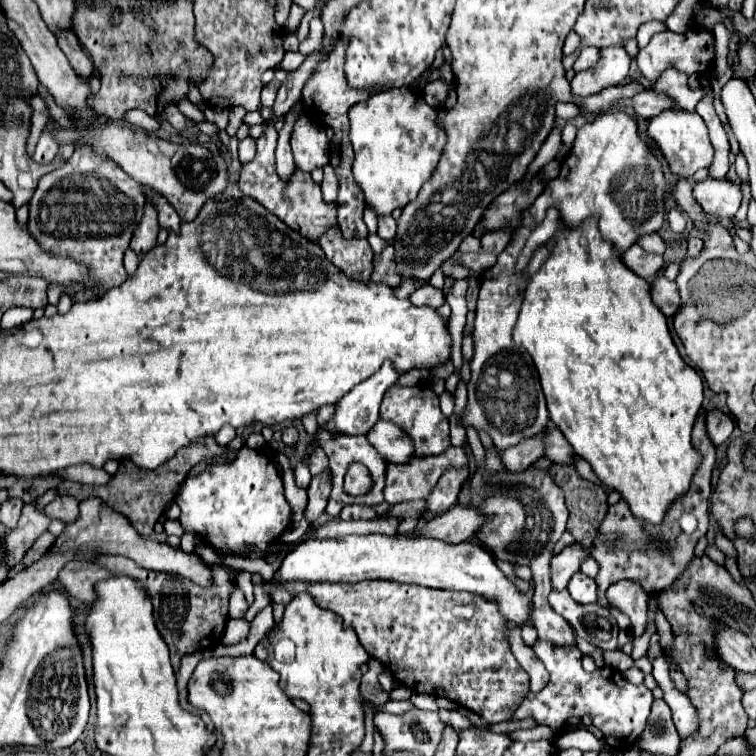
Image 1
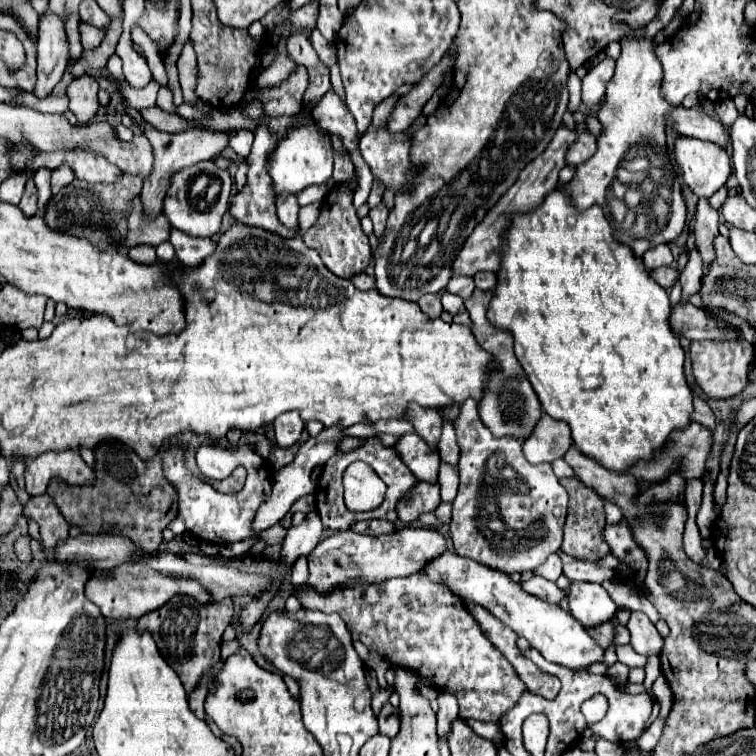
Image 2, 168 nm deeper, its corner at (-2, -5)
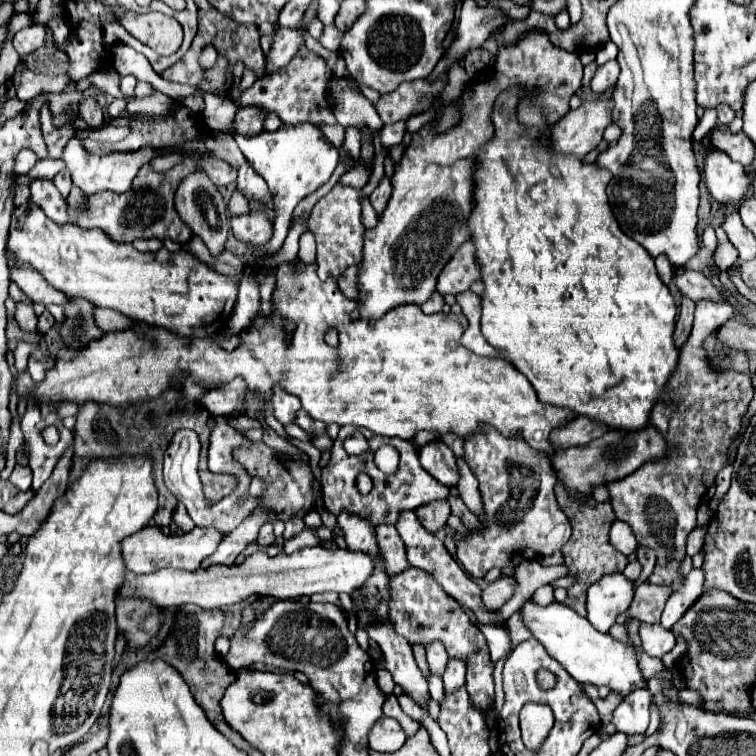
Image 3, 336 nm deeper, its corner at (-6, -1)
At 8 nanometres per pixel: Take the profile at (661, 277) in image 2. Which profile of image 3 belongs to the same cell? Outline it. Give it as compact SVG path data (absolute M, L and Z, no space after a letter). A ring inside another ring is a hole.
M683 267L675 269L673 283L679 287L679 291L683 295L689 295L693 301L703 299L703 297L705 299L717 299L717 295L723 295L723 291L719 287L715 287L709 277L705 277L699 271L683 269Z

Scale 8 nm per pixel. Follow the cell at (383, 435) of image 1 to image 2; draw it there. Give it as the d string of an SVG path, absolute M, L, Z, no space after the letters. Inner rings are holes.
M411 433L411 435L403 435L401 441L395 445L395 449L417 479L427 483L437 483L437 471L441 459L435 447L429 447L429 443L425 443L419 435Z

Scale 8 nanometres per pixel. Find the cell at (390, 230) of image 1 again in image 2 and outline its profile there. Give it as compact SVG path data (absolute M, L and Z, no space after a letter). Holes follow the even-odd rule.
M379 203L377 207L373 207L373 209L371 209L371 213L369 213L369 219L373 221L373 231L375 231L375 235L377 235L377 237L381 237L381 235L383 235L383 231L385 231L387 215L389 215L389 209L387 209L383 203Z

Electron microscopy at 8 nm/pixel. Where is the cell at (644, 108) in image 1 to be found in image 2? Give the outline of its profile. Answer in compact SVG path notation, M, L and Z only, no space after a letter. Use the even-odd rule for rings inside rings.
M679 105L671 111L667 125L683 137L705 139L719 145L721 149L729 147L729 129L701 109L685 109L683 105Z

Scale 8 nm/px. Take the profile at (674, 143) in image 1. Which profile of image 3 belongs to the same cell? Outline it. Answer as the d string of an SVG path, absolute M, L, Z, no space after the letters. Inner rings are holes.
M705 149L701 175L705 179L707 191L719 203L741 201L751 185L745 167L729 159L729 155L719 149Z

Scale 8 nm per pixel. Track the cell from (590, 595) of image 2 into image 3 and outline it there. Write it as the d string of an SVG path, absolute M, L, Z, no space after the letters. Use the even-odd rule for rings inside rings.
M621 573L605 575L597 583L593 583L587 591L587 619L589 623L607 633L617 617L625 613L633 599L633 583L625 579Z

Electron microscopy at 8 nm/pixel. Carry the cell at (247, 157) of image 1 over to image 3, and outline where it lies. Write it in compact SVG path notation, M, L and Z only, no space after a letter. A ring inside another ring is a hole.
M233 191L233 195L231 195L227 207L229 207L231 215L245 215L245 213L249 211L249 201L247 201L247 197L245 197L243 193Z

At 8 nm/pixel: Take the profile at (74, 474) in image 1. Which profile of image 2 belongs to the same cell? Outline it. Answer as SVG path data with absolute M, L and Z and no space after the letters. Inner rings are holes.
M48 451L39 455L37 459L29 459L25 467L25 491L31 497L43 495L47 491L47 483L51 477L61 477L63 481L71 485L83 485L83 483L93 483L93 471L85 465L81 455L77 451Z

